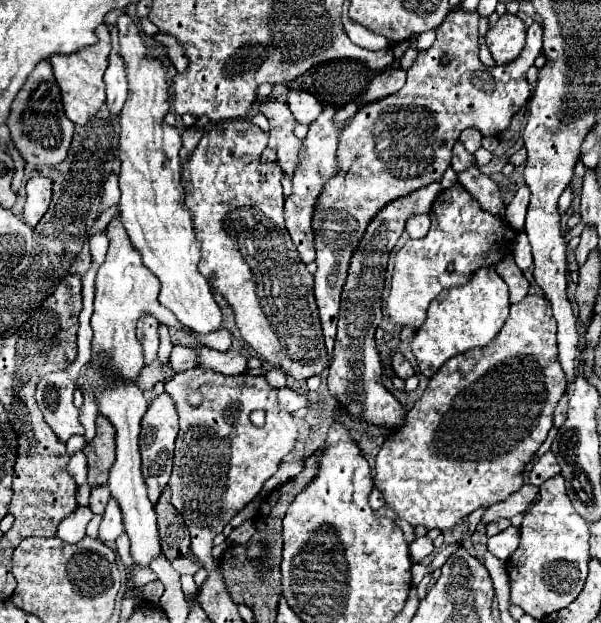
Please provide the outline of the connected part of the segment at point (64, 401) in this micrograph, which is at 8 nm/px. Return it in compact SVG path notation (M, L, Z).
M105 230L93 234L89 238L89 244L91 244L91 256L93 256L93 262L89 266L89 270L83 274L83 308L81 308L81 314L79 314L79 354L73 363L64 370L59 372L49 372L45 374L43 378L39 378L37 382L37 392L35 392L35 400L39 404L39 410L43 412L43 418L45 422L53 428L53 432L57 434L57 438L61 442L67 442L69 436L73 434L83 434L83 426L81 422L77 420L79 416L79 410L73 406L73 392L75 392L75 386L69 384L69 381L77 381L80 377L80 370L83 364L87 364L91 360L91 326L89 326L89 318L93 314L93 282L95 282L95 274L99 270L99 264L103 262L105 258L105 252L109 248L109 240L107 240L107 234Z

